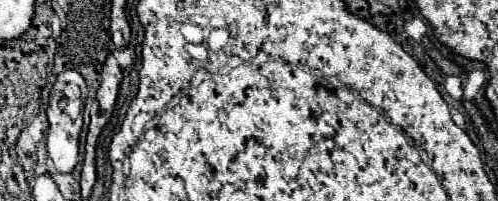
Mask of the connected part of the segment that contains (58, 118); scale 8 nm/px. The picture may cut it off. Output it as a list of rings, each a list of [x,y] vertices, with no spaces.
[[[67,70],[57,76],[57,82],[51,90],[47,118],[49,118],[49,132],[47,132],[47,152],[53,160],[57,172],[73,172],[79,162],[79,134],[81,134],[81,110],[87,98],[87,84],[77,70]]]

